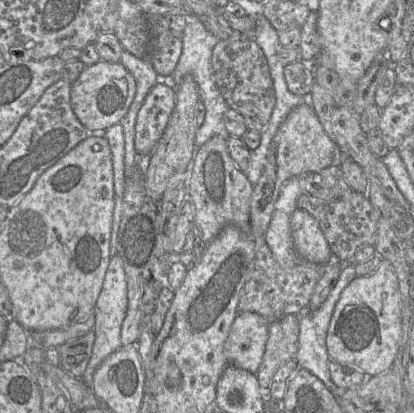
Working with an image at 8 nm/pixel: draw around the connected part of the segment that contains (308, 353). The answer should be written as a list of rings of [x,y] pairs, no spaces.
[[[351,263],[344,264],[341,270],[338,281],[329,296],[325,300],[325,302],[321,305],[320,308],[314,311],[305,311],[301,314],[293,314],[299,315],[299,348],[296,355],[296,361],[299,364],[300,368],[306,369],[317,378],[319,378],[323,384],[332,392],[336,392],[338,390],[346,390],[339,389],[331,380],[329,364],[331,359],[329,358],[327,351],[327,332],[330,325],[330,321],[332,318],[332,314],[334,312],[335,306],[343,292],[343,290],[349,285],[351,281],[357,276],[355,271],[355,266]]]

